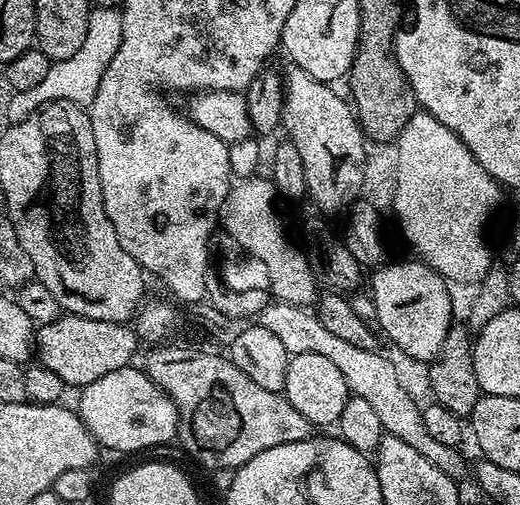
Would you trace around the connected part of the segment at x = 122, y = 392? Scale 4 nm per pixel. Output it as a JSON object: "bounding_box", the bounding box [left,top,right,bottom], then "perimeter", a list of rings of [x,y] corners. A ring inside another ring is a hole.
{"bounding_box":[76,365,178,451],"perimeter":[[[134,365],[114,369],[83,386],[76,414],[99,448],[110,451],[146,451],[161,443],[174,443],[178,434],[178,410],[166,392]]]}

